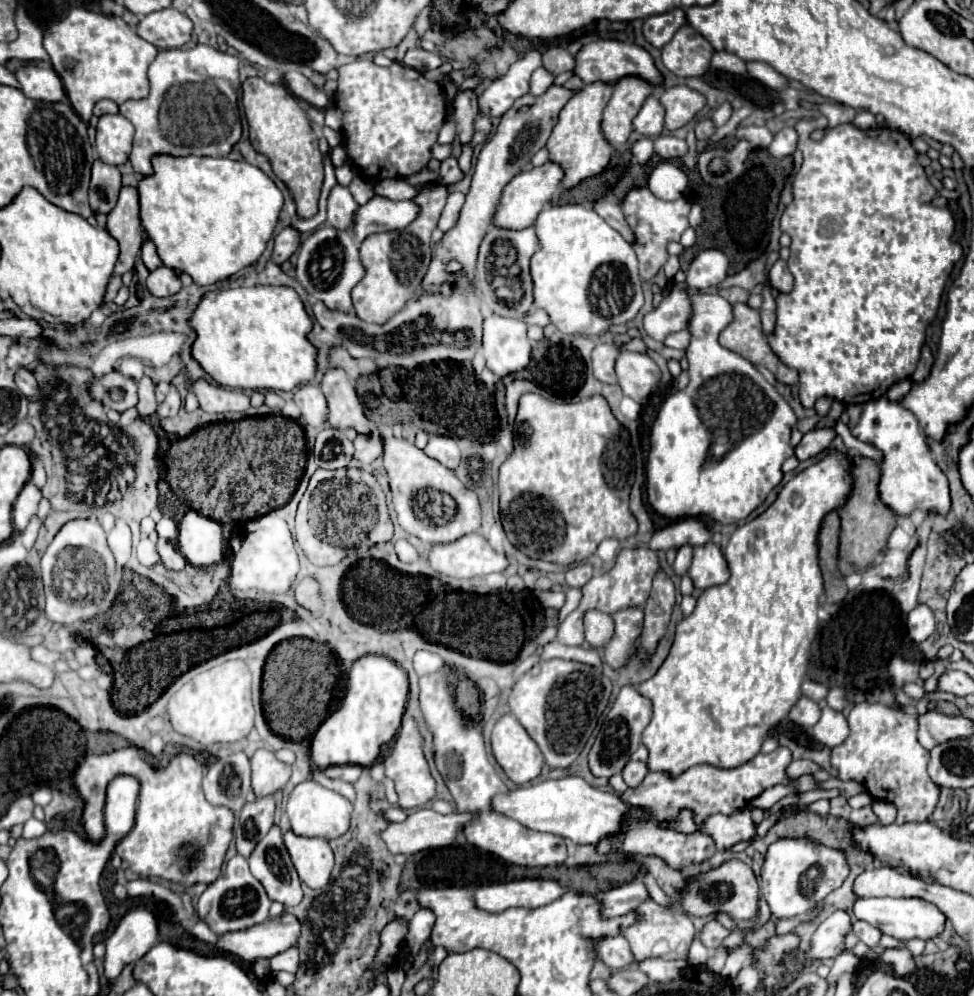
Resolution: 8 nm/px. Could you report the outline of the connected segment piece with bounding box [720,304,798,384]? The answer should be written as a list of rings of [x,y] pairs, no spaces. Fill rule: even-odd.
[[[732,304],[734,320],[720,332],[720,344],[752,364],[760,364],[768,368],[778,382],[796,384],[798,372],[794,368],[784,366],[778,356],[770,350],[760,324],[758,310],[752,310],[746,304]]]

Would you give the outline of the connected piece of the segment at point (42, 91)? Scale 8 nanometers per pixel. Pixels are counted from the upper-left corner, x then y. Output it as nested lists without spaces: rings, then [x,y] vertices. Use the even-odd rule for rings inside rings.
[[[26,66],[16,72],[22,92],[28,98],[42,100],[42,102],[60,102],[64,100],[64,86],[60,76],[54,72],[52,66]]]

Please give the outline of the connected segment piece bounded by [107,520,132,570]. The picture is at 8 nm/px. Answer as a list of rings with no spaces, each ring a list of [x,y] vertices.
[[[117,520],[115,530],[112,530],[107,536],[108,546],[114,552],[116,562],[118,562],[118,570],[122,570],[128,562],[128,548],[131,548],[131,533],[129,529],[120,528],[120,520]]]

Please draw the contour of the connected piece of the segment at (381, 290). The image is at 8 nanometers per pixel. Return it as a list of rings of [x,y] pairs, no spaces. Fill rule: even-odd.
[[[428,184],[426,190],[414,198],[414,202],[420,204],[422,212],[408,228],[396,230],[396,232],[372,234],[362,242],[360,256],[362,256],[364,268],[366,268],[366,276],[352,290],[354,310],[360,320],[372,322],[372,324],[388,322],[398,310],[404,308],[404,304],[410,298],[414,298],[418,294],[420,284],[422,284],[426,270],[430,266],[430,260],[432,260],[430,234],[438,224],[446,198],[448,198],[448,192],[444,186]]]

